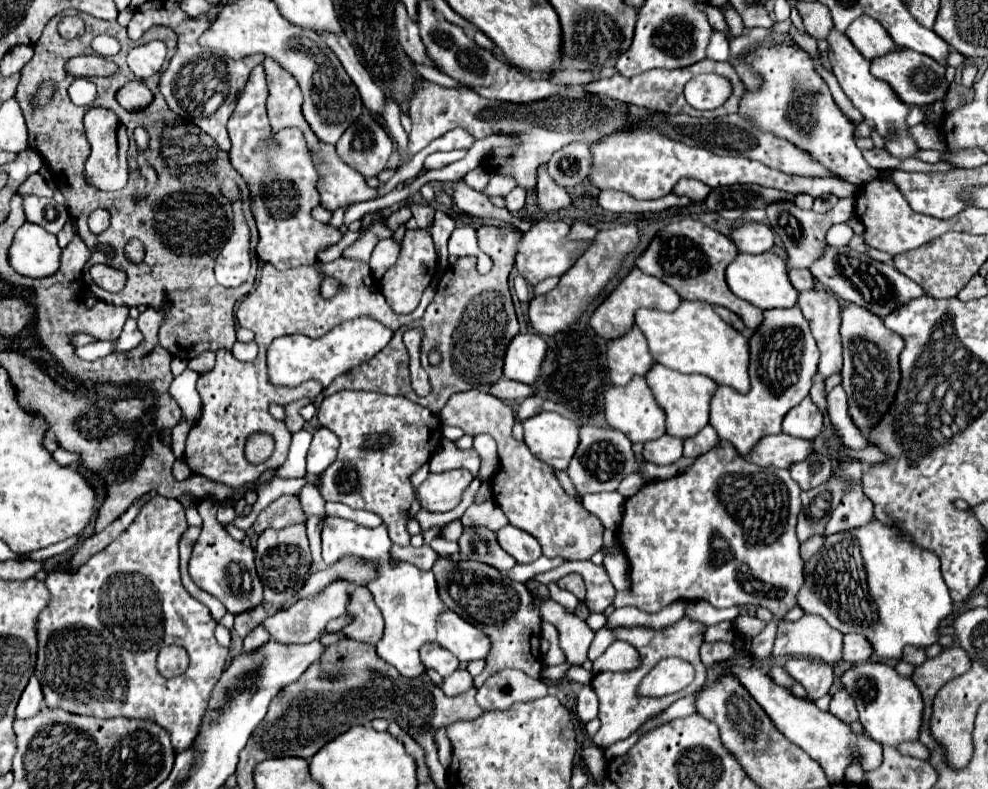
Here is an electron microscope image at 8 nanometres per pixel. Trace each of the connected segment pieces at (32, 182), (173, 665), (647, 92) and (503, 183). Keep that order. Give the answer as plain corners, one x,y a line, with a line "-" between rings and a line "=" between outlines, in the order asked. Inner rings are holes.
34,173
25,181
25,188
19,188
18,190
18,193
21,195
31,192
41,197
52,198
54,196
55,189
50,187
39,173
=
179,645
163,647
157,655
157,669
165,677
181,675
187,669
187,651
=
703,59
699,63
693,63
691,67
685,67
685,69
673,69
673,71
665,71
665,69
657,69
657,71
645,71
637,77
623,77
623,75
613,75
609,79
597,79
597,81
591,81
587,83
583,89
591,95
601,95
601,97
609,97
609,99
615,99
615,101
621,101
621,103
633,103
633,105
639,105
639,107
649,107
649,109
661,109
665,113
687,113
687,115
697,115
697,109
693,109
691,105
687,105
685,97
683,97
683,87
685,83
695,77
695,75
701,75
701,73
715,73
715,75
721,75
721,77
727,77
733,91
731,91
731,97
721,105
717,107
717,111
721,111
721,115
731,115
737,111
737,99
741,99
741,79
739,75
735,73
735,69
731,67
731,63
723,61
723,63
717,63
713,59
=
491,173
491,181
487,185
487,189
483,191
487,197
489,195
501,195
505,197
509,191
513,191
517,187
517,181
513,175
505,175
505,173

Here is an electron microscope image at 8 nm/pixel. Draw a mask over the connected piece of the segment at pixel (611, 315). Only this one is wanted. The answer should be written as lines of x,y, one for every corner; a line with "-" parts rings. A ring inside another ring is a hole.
633,267
627,277
621,279
621,283
605,297
605,301
593,311
589,325
597,331
597,335
601,335
603,339
615,339
619,335
623,335
625,331
629,331
629,327
633,325
633,313
639,307
649,307
649,309
661,309
661,311
673,311
677,309
677,303
681,303
681,297
669,289
663,281
659,281
657,277
649,277
643,271
639,271
637,267

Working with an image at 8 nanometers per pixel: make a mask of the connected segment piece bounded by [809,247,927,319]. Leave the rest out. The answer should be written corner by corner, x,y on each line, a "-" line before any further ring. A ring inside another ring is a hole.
829,247
829,251
825,251
825,255
817,263
813,263
813,267
809,271
813,273
813,277
819,283
829,287
841,301
855,303
855,305
875,313
881,319
913,299
927,297
927,293
921,285
917,285
915,281
911,281
909,277
899,273
893,265
875,261
865,253
851,251
849,247

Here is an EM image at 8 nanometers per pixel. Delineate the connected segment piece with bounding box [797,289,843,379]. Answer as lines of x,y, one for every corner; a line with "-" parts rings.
813,289
799,293
797,299
799,309
811,325
811,333
821,351
819,373
827,379
835,373
841,373
841,339
839,339
839,323
841,323
841,305
837,297
825,289

